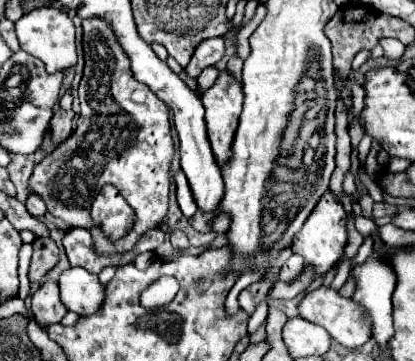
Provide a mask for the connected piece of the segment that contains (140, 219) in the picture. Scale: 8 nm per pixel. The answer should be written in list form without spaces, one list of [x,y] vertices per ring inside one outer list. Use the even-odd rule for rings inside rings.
[[[83,20],[83,52],[85,72],[79,84],[81,116],[77,128],[67,142],[59,144],[53,154],[45,156],[35,166],[27,192],[41,196],[49,214],[71,226],[87,228],[99,254],[117,254],[131,250],[139,236],[155,228],[167,214],[171,158],[175,154],[169,108],[151,94],[149,86],[143,86],[133,78],[127,54],[119,46],[111,26],[103,20]],[[105,184],[115,186],[135,210],[131,234],[119,242],[107,242],[89,214],[95,194],[99,194]]]

